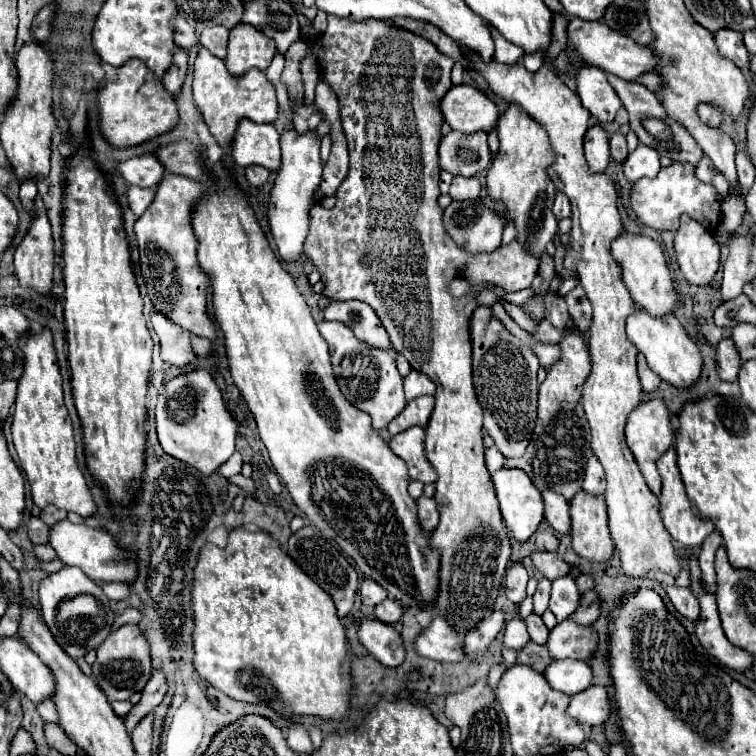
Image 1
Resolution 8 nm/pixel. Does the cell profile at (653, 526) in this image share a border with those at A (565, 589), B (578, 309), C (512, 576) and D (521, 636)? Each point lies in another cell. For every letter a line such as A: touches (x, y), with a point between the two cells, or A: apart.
A: apart
B: touches (590, 306)
C: apart
D: apart

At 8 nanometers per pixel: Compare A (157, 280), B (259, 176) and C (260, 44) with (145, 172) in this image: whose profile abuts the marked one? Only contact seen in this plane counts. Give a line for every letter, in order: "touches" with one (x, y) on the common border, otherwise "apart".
A: touches (161, 180)
B: apart
C: apart

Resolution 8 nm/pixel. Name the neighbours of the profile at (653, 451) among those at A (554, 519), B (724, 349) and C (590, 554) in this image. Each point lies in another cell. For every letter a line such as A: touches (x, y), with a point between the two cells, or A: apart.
A: apart
B: apart
C: apart

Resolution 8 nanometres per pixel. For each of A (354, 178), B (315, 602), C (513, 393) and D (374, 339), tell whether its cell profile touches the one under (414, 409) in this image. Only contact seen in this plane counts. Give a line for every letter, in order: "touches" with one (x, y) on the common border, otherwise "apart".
A: touches (431, 412)
B: apart
C: apart
D: apart

